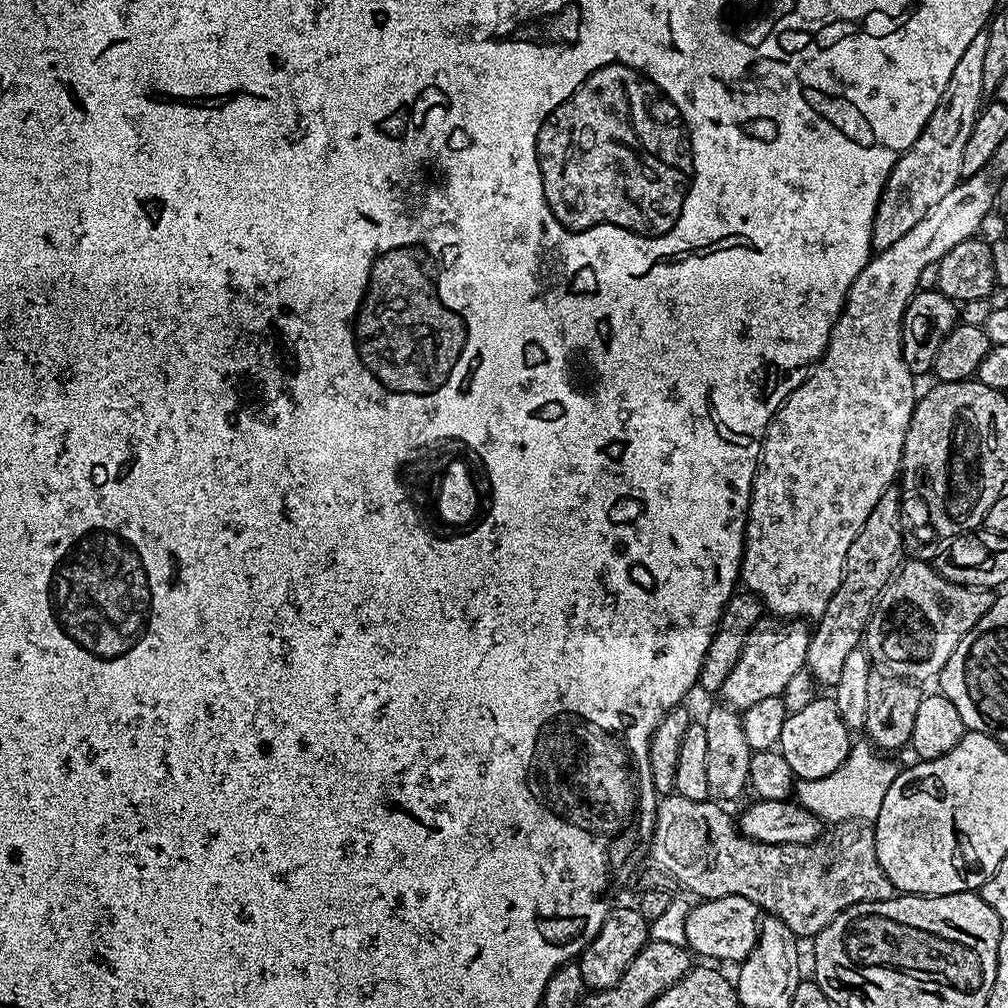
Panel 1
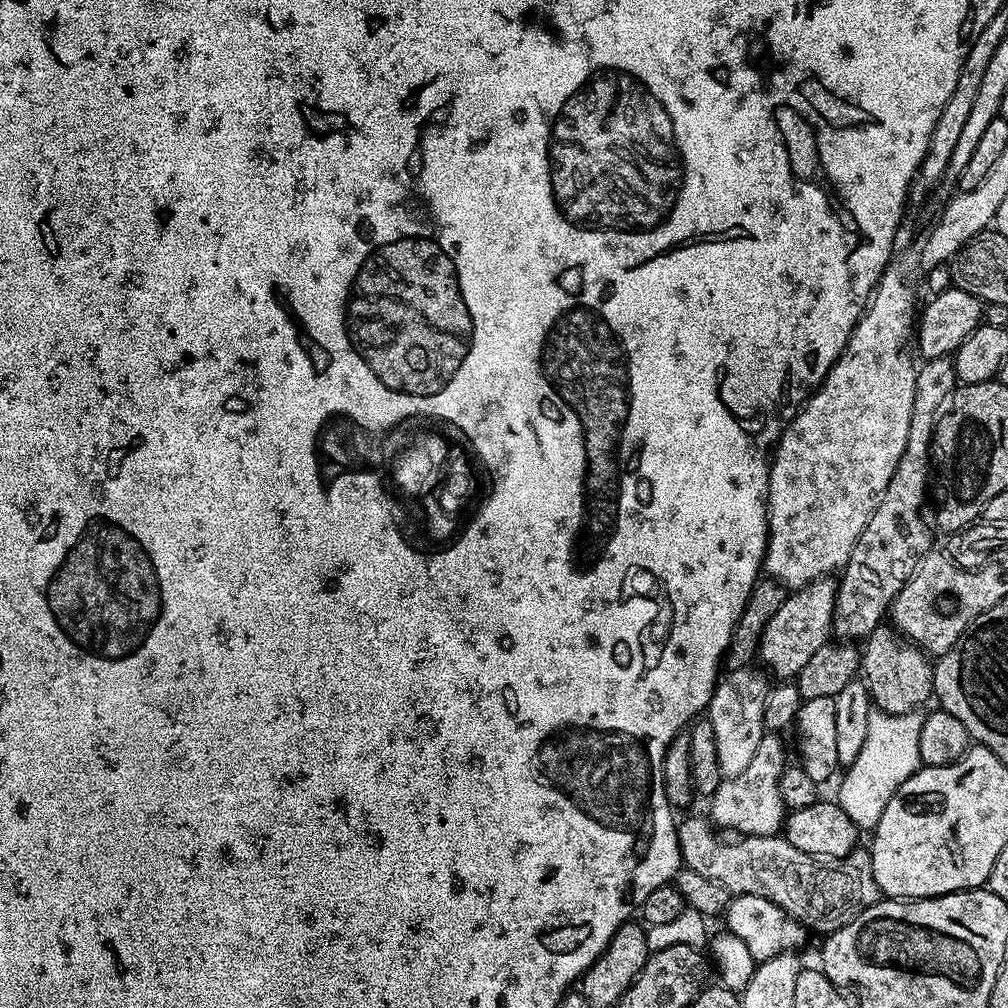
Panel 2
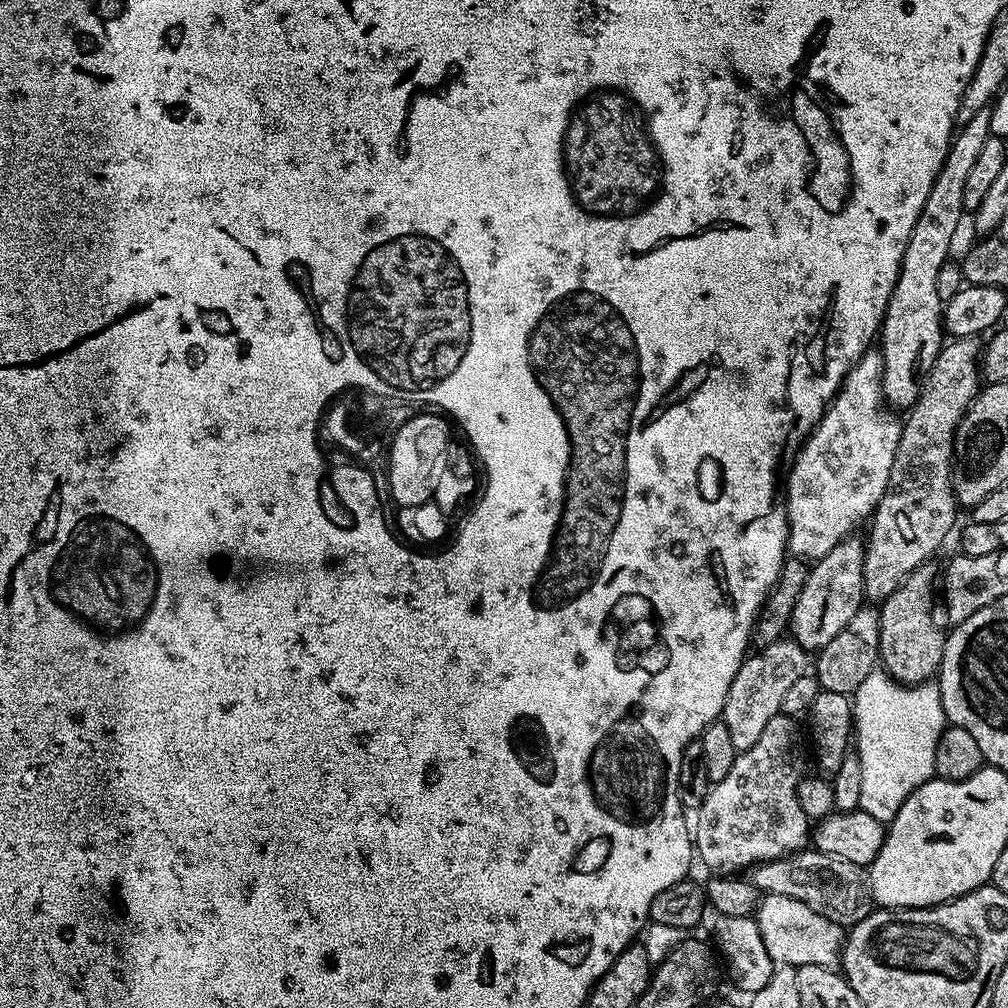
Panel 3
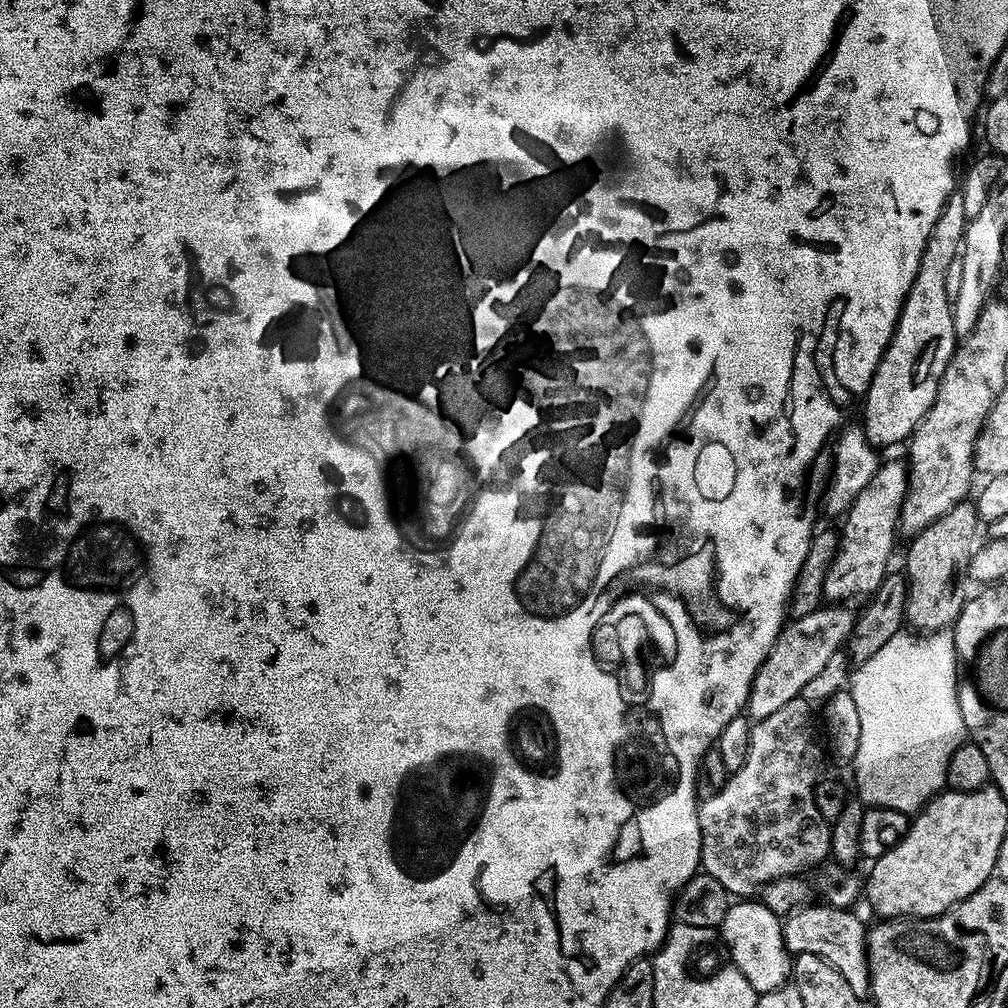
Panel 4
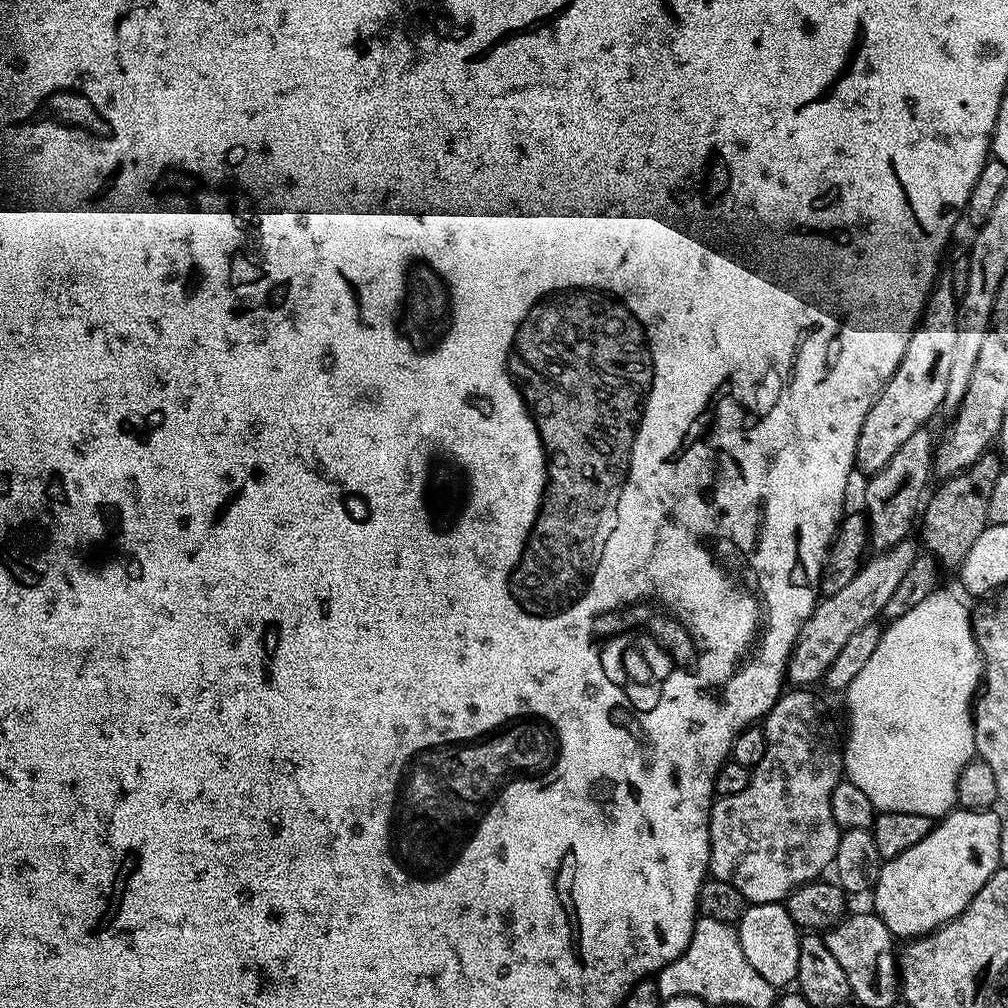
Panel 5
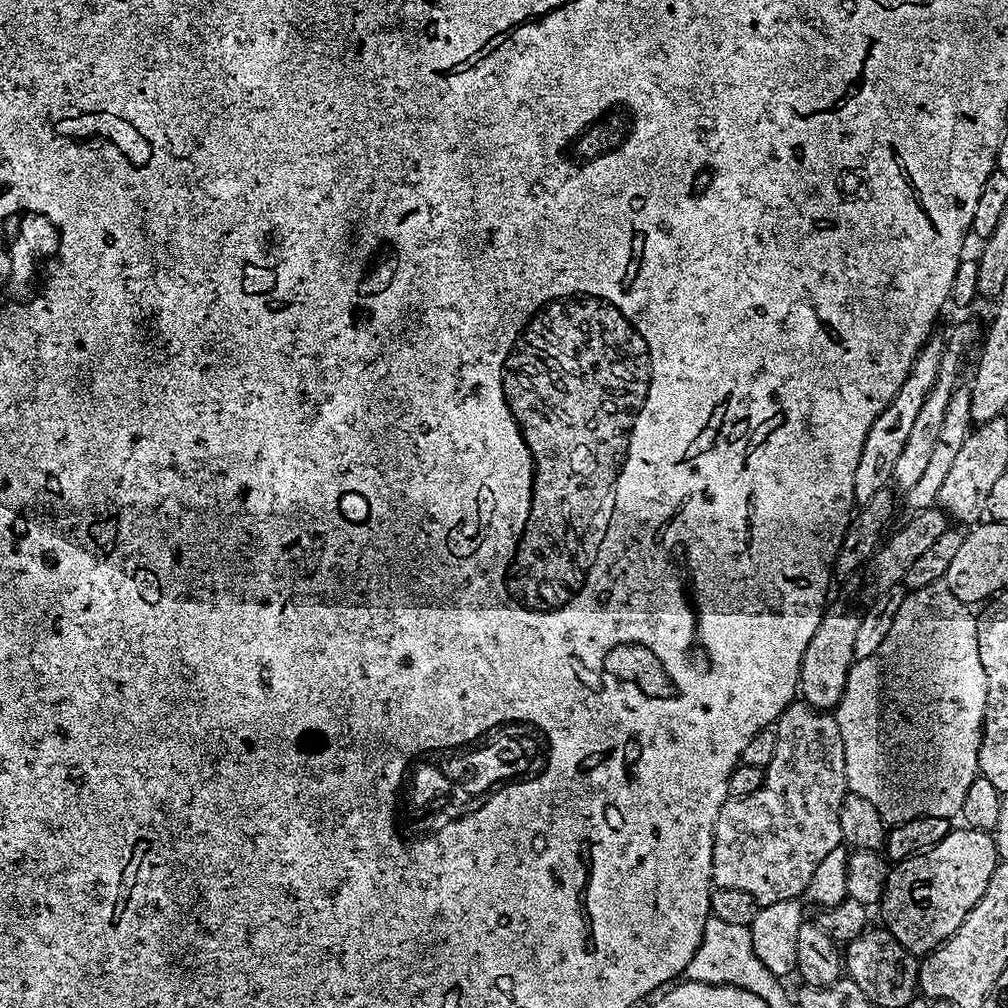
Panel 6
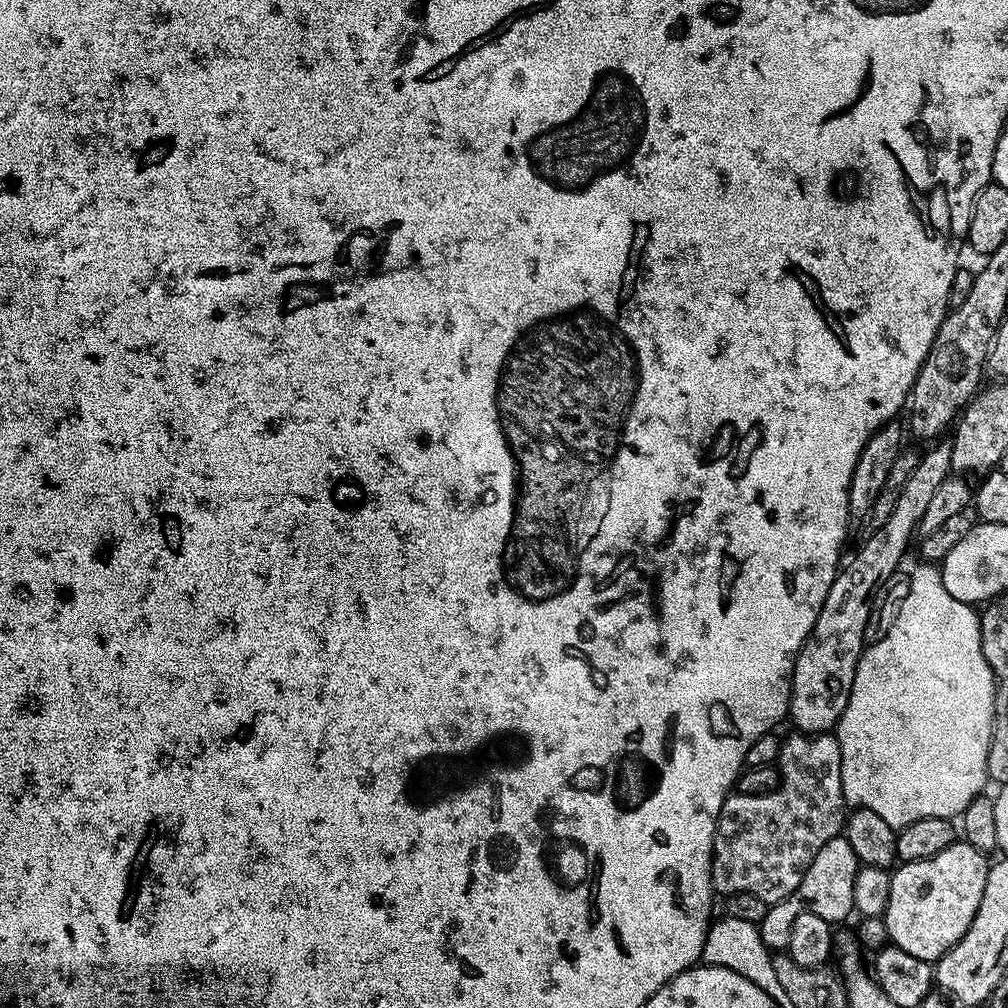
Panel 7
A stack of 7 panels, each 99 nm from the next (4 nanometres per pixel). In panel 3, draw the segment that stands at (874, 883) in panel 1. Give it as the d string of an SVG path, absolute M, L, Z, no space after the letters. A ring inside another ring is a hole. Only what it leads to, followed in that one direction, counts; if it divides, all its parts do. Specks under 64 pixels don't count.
M801 850L751 869L750 881L761 893L788 895L810 906L843 926L851 926L874 911L872 891L868 888L865 869L854 862L846 862L841 856L822 854L815 850Z

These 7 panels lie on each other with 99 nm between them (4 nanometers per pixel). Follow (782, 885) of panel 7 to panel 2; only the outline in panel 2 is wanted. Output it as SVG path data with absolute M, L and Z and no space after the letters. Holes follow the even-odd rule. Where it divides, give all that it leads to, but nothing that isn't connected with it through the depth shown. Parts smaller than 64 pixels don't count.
M765 734L762 742L758 742L758 750L754 750L754 759L747 764L746 770L721 779L718 790L710 798L710 819L717 829L741 836L775 836L783 829L786 809L782 802L780 779L790 760L780 739L779 735Z

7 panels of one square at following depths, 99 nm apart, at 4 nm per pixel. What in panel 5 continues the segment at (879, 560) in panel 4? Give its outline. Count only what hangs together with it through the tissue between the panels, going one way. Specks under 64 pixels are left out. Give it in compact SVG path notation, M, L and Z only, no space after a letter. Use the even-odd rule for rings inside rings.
M927 427L919 428L906 438L906 442L898 448L894 457L890 458L890 462L882 468L881 471L873 473L867 480L869 480L864 490L864 510L865 517L869 524L869 545L875 551L881 552L886 549L893 548L898 542L909 537L910 526L912 518L917 517L924 493L922 494L928 478L932 476L932 469L934 466L934 440L931 440L929 429Z

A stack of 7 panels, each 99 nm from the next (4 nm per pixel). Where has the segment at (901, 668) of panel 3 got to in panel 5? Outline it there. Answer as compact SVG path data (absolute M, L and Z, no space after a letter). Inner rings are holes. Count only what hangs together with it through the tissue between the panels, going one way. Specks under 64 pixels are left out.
M985 454L983 456L980 456L976 459L976 461L974 461L974 463L969 468L967 468L967 470L965 470L965 472L959 472L957 476L947 477L947 479L945 479L943 483L941 483L944 485L941 486L940 493L938 493L937 496L932 496L930 498L929 496L927 497L926 503L923 505L922 508L922 518L924 514L924 529L921 530L920 532L921 537L919 536L919 539L922 541L922 544L923 544L922 539L924 539L925 546L928 547L930 551L932 551L929 552L931 559L939 562L941 565L943 565L943 567L945 564L946 567L952 568L952 570L959 569L960 565L964 563L964 559L966 558L966 554L970 550L970 546L974 546L974 542L978 542L978 534L982 534L984 532L984 529L988 527L989 522L988 515L986 514L986 502L990 498L990 490L994 490L994 482L998 482L998 478L1000 477L1002 471L1002 465L1000 465L1000 463L1002 463L1002 460L999 455Z

